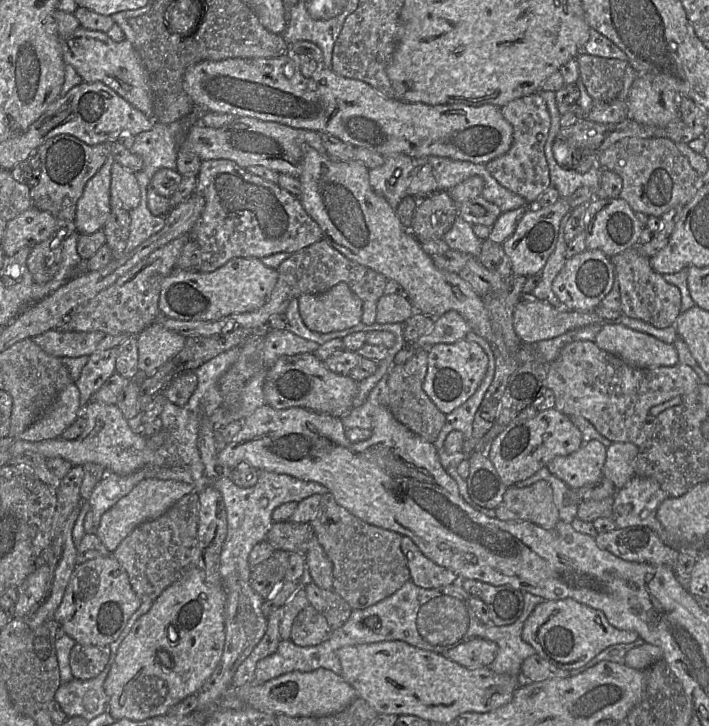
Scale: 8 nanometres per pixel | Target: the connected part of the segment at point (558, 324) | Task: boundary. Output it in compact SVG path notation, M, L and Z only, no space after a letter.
M522 295L513 313L514 330L524 344L536 344L601 321L594 311L560 311L533 295Z

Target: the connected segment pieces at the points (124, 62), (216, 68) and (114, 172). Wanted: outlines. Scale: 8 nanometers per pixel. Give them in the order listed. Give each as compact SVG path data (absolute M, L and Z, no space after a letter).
M80 26L71 35L60 37L60 44L65 64L73 66L84 82L102 82L147 117L155 117L149 76L132 42L115 42L104 32Z
M290 53L278 58L230 58L220 61L201 61L187 68L183 78L183 88L192 100L195 109L200 109L202 112L231 114L234 117L251 117L266 122L277 122L295 129L305 129L319 134L327 134L354 147L368 149L384 158L398 154L414 158L437 156L485 165L490 160L505 154L510 149L513 142L513 127L503 117L501 107L488 104L482 106L468 106L464 104L428 105L424 103L409 103L396 99L389 99L379 94L367 83L340 76L330 68L320 67L311 77L305 77L300 71L296 58Z
M119 163L111 169L110 204L111 209L135 209L140 202L140 188L136 175Z

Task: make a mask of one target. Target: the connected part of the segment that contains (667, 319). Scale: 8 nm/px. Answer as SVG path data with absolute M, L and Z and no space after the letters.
M630 248L609 258L619 283L622 314L646 322L658 329L674 326L676 319L681 314L679 289L668 284L662 275L655 272L650 265L650 259L641 256L636 248Z

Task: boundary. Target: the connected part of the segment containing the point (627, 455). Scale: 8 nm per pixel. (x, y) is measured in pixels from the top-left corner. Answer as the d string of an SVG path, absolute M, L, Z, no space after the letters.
M612 442L607 447L603 476L614 484L616 490L623 488L635 476L638 448L632 442Z

